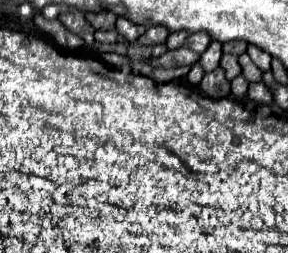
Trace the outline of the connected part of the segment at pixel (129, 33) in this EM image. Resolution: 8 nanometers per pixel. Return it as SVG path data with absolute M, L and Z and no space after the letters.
M117 19L117 33L123 35L127 41L135 41L147 31L147 27L139 27L137 23L127 23L127 19Z

